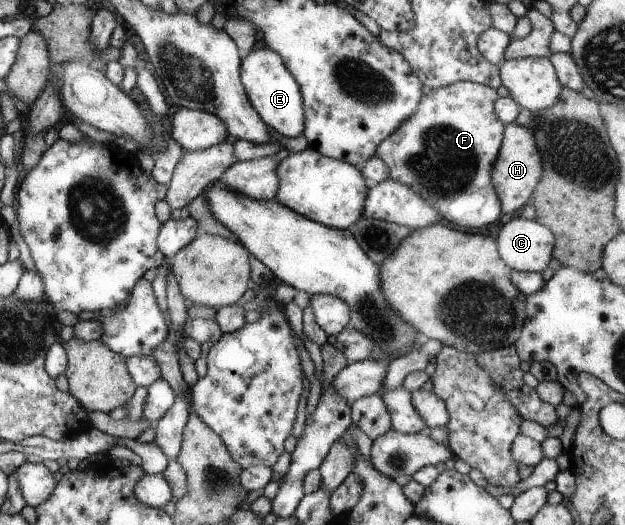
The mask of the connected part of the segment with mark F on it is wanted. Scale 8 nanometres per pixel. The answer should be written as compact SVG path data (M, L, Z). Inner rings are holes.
M470 81L425 90L416 114L404 120L403 126L388 136L375 154L388 166L389 178L414 189L434 204L450 224L460 228L478 230L498 222L502 216L492 171L503 148L506 125L495 108L496 98L496 89Z

